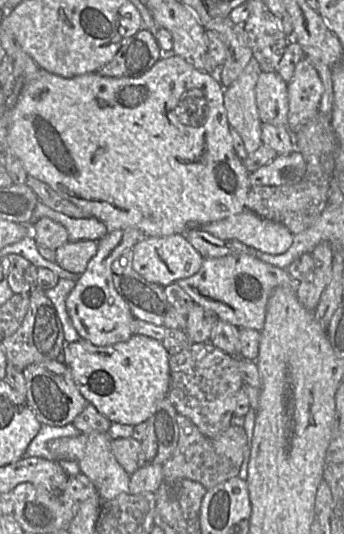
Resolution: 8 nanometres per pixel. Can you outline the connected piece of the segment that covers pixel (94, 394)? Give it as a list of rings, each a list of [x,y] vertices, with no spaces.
[[[137,334],[125,342],[109,346],[95,346],[81,338],[64,347],[64,362],[88,403],[111,422],[131,426],[147,421],[156,405],[167,397],[169,357],[159,341]]]

